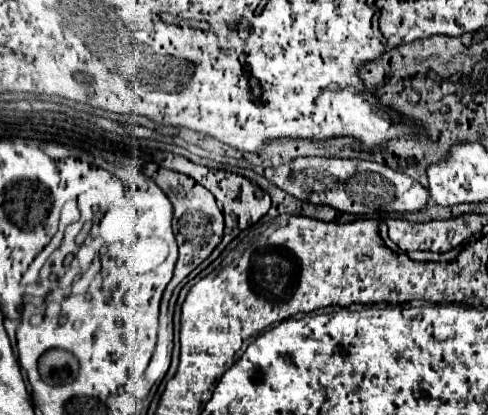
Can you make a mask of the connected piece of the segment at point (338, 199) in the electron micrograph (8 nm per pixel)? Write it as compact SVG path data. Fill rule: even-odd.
M298 157L278 167L254 167L256 173L278 185L296 199L314 205L330 205L344 213L402 213L418 211L428 201L428 189L408 175L390 169L384 163L366 159L334 159L334 157Z

